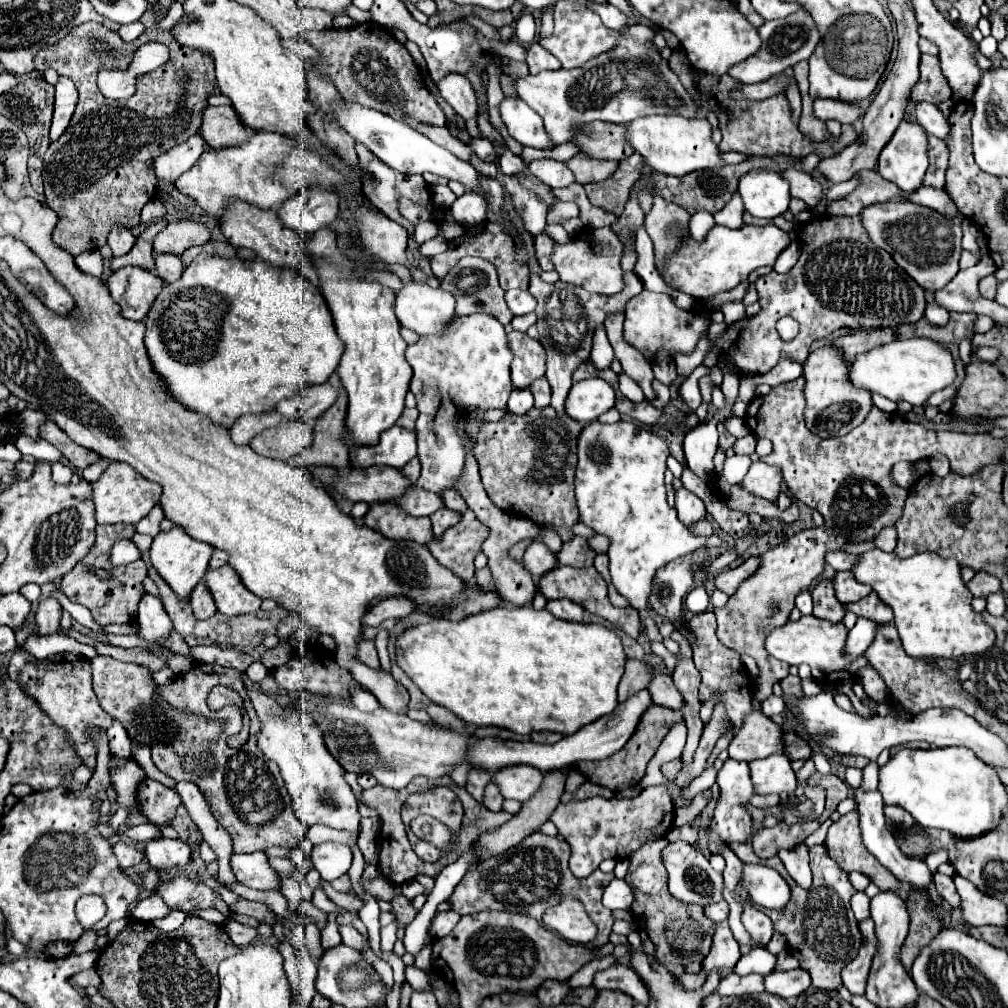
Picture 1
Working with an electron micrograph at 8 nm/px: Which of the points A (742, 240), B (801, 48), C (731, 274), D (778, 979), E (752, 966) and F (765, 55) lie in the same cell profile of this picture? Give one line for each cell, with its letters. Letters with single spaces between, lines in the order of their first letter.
A C
B F
D
E

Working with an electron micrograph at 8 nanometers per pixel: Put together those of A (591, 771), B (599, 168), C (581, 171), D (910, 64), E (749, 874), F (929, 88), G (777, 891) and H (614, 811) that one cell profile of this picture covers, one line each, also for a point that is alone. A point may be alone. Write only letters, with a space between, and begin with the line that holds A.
A
B C
D
E G
F
H

